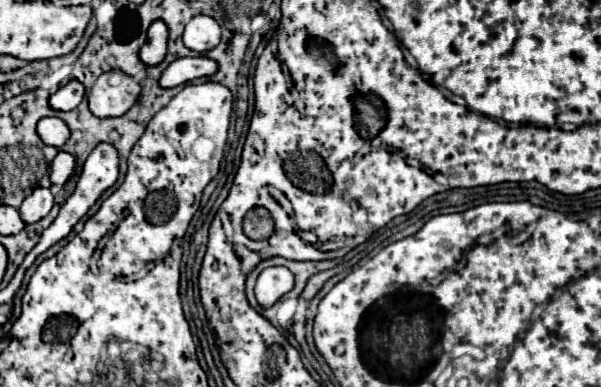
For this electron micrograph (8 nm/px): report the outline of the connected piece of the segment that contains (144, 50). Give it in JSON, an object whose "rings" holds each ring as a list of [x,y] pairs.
{"rings":[[[159,19],[153,21],[153,25],[149,27],[149,33],[147,33],[147,41],[141,47],[141,61],[145,65],[161,63],[167,53],[167,39],[169,39],[167,25]]]}

